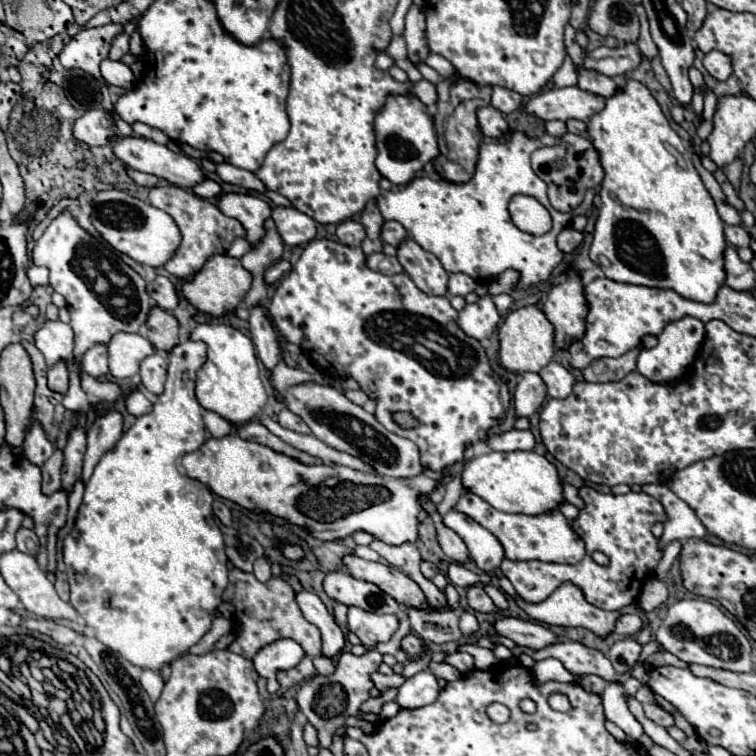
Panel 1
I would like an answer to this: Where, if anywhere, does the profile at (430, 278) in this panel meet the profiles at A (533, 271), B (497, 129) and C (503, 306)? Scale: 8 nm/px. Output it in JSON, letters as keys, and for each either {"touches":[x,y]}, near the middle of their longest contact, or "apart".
{"A":{"touches":[430,253]},"B":"apart","C":"apart"}

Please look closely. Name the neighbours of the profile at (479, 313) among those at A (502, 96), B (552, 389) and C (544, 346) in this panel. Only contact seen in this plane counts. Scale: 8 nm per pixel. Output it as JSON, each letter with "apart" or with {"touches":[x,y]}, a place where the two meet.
{"A":"apart","B":"apart","C":{"touches":[499,325]}}

